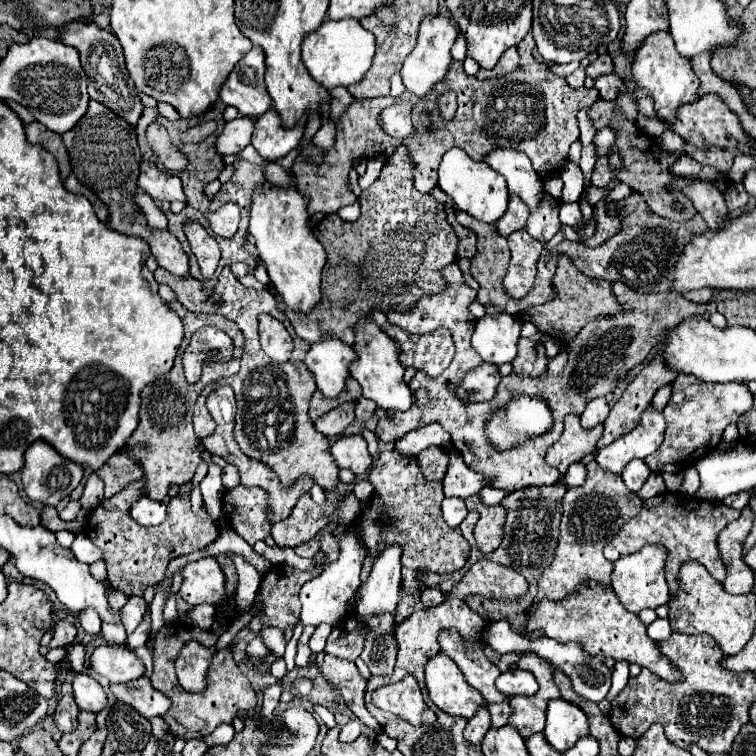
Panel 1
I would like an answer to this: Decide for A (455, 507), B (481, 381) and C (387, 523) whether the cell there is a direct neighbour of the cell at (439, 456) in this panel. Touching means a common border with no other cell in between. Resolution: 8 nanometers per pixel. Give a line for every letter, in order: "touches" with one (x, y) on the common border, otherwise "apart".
A: apart
B: apart
C: touches (422, 474)

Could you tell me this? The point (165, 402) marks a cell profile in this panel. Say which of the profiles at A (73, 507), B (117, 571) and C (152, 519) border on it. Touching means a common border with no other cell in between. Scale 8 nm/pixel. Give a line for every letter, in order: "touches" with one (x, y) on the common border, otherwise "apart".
A: apart
B: touches (143, 486)
C: touches (152, 499)

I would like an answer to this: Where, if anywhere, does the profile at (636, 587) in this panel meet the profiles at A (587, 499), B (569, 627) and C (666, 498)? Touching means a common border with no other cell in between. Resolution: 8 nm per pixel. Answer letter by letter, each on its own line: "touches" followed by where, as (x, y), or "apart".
A: touches (611, 574)
B: touches (620, 602)
C: touches (664, 561)

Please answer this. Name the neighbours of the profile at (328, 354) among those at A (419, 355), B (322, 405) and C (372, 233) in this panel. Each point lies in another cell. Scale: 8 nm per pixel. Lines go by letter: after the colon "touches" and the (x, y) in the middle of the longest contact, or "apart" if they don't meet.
A: apart
B: touches (327, 397)
C: touches (332, 335)

